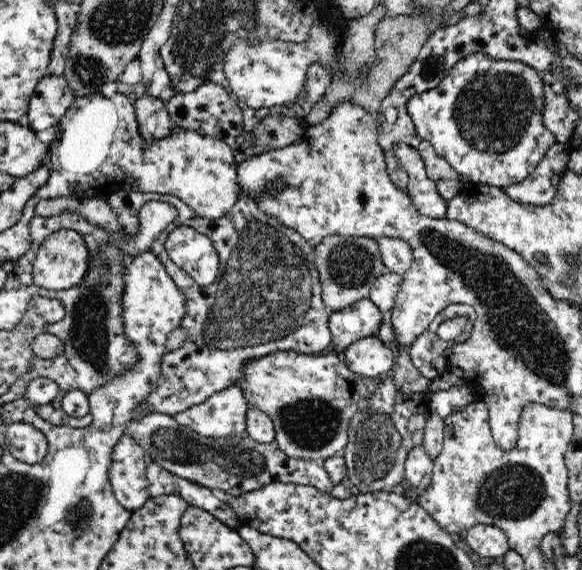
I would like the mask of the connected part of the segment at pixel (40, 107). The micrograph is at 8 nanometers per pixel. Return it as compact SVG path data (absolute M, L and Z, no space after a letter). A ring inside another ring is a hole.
M46 74L40 79L30 98L24 116L26 125L36 132L56 126L75 98L64 75Z

